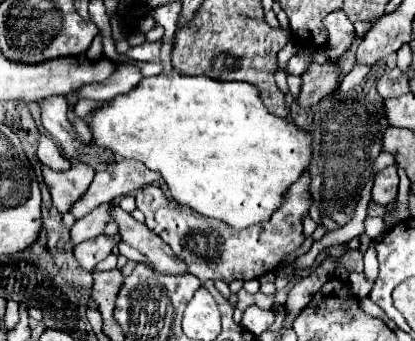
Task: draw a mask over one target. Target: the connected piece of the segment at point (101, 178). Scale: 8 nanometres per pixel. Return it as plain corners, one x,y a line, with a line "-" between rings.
118,159
114,165
94,175
94,181
86,197
78,201
70,213
76,219
80,219
94,207
114,201
114,199
122,199
126,195
132,195
134,191
144,189
156,181
160,181
158,171
146,169
146,165
134,159

